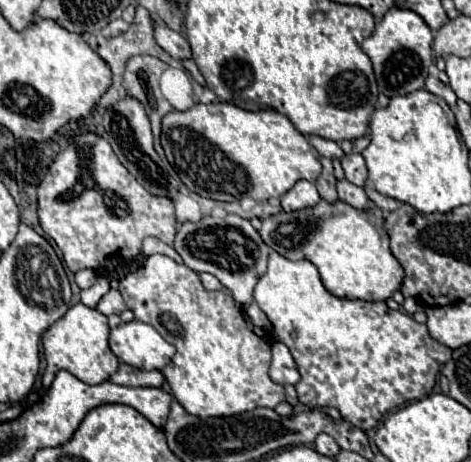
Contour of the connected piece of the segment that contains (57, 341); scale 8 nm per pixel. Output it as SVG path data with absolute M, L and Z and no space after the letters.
M84 304L72 306L66 312L66 316L60 318L58 322L54 322L42 336L44 356L48 362L41 378L43 387L49 388L54 376L60 370L74 374L78 380L82 380L84 384L90 384L90 386L96 386L96 384L110 380L110 376L116 374L120 362L108 346L108 332L110 330L108 330L108 318L106 316L102 316L100 312L96 312Z

